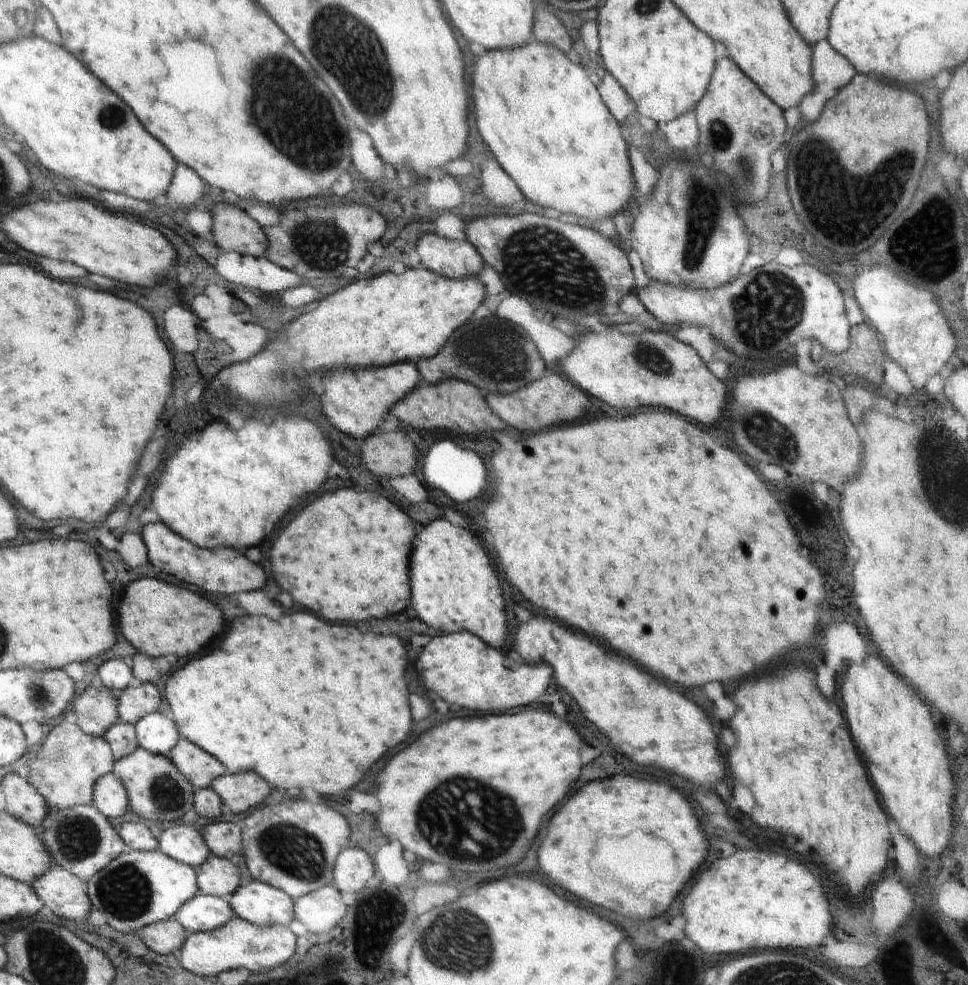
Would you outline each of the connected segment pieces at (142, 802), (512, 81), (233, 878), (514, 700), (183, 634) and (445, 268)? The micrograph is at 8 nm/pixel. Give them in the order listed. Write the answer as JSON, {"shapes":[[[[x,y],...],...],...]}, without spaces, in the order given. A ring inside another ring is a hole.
{"shapes":[[[[138,747],[130,755],[116,760],[113,772],[124,784],[129,807],[146,821],[181,823],[186,813],[193,810],[193,787],[168,756],[151,754]]],[[[531,40],[530,44],[512,50],[488,50],[474,60],[472,70],[472,100],[478,130],[500,166],[528,200],[588,220],[611,218],[628,204],[634,194],[628,144],[620,134],[620,123],[604,104],[585,66],[574,64],[556,46]]],[[[210,854],[209,860],[195,870],[198,887],[203,894],[228,899],[241,886],[241,870],[227,859]]],[[[470,632],[432,637],[419,655],[416,668],[422,672],[424,686],[434,690],[444,702],[478,712],[484,712],[484,708],[486,712],[504,712],[532,704],[546,692],[552,678],[550,664],[510,662],[506,653],[488,646]]],[[[140,578],[132,582],[120,604],[120,630],[126,640],[146,656],[194,656],[200,652],[200,646],[206,646],[222,632],[222,624],[222,612],[206,596],[198,596],[192,590],[160,582],[156,578]]],[[[437,233],[424,234],[416,242],[416,251],[426,269],[452,279],[478,276],[483,264],[470,242],[443,238]]]]}

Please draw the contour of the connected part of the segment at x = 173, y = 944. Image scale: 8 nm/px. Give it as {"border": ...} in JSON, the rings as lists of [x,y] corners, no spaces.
{"border":[[[174,917],[146,926],[138,934],[146,947],[158,955],[170,955],[181,950],[188,938],[188,932]]]}

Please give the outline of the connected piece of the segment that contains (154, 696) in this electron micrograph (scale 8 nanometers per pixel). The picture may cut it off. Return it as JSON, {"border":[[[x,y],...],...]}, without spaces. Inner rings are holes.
{"border":[[[135,682],[122,690],[120,694],[119,713],[122,723],[134,726],[142,718],[158,711],[162,702],[156,684]]]}

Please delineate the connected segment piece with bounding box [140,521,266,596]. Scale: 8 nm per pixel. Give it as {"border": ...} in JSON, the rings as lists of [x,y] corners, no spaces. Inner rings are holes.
{"border":[[[161,521],[149,523],[142,528],[141,538],[147,549],[147,560],[160,570],[172,574],[186,584],[198,586],[204,592],[218,594],[236,594],[242,590],[260,590],[266,582],[266,576],[259,564],[250,562],[240,554],[238,549],[217,547],[202,549],[193,544],[193,540],[185,539],[167,528]]]}

